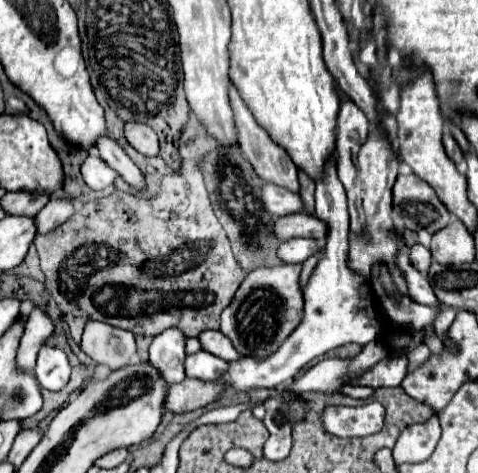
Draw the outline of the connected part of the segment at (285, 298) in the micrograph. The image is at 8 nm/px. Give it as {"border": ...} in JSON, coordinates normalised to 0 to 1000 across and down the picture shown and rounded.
{"border":[[[630,560],[538,564],[517,577],[483,645],[462,662],[462,691],[458,691],[458,700],[483,717],[500,751],[525,751],[538,759],[563,755],[630,683],[634,615],[626,603],[626,586],[630,586]]]}

